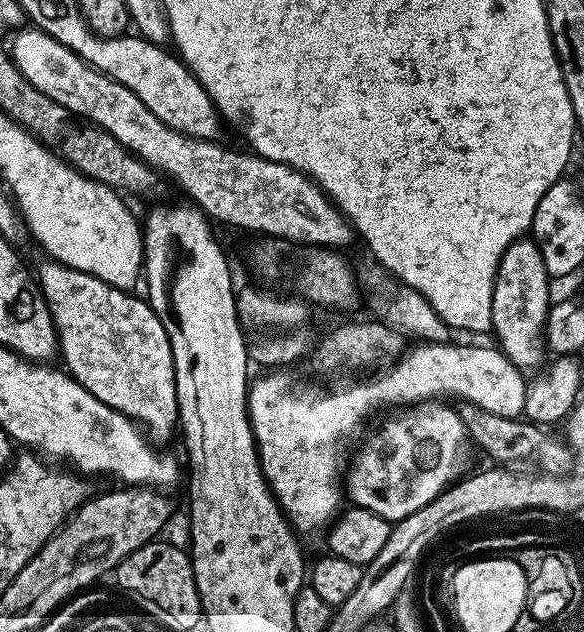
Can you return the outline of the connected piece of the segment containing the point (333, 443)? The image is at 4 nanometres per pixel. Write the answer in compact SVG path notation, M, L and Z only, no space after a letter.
M422 342L416 347L419 348L411 347L405 355L390 364L388 370L374 374L379 376L362 380L359 384L350 384L347 388L338 388L335 392L325 392L322 388L296 389L298 380L290 370L267 371L270 372L267 376L262 376L255 384L253 381L249 385L250 424L254 428L254 443L258 445L258 461L262 463L262 473L266 476L270 491L274 493L279 508L290 521L295 533L314 532L317 528L326 530L334 523L343 507L344 488L340 481L344 476L342 467L346 464L346 468L348 464L345 456L346 443L361 434L362 423L377 408L386 408L389 404L418 406L423 402L433 401L433 396L454 396L455 401L467 400L492 414L517 418L523 415L527 377L522 377L525 376L523 369L515 367L497 347L469 348L466 344L456 342Z

